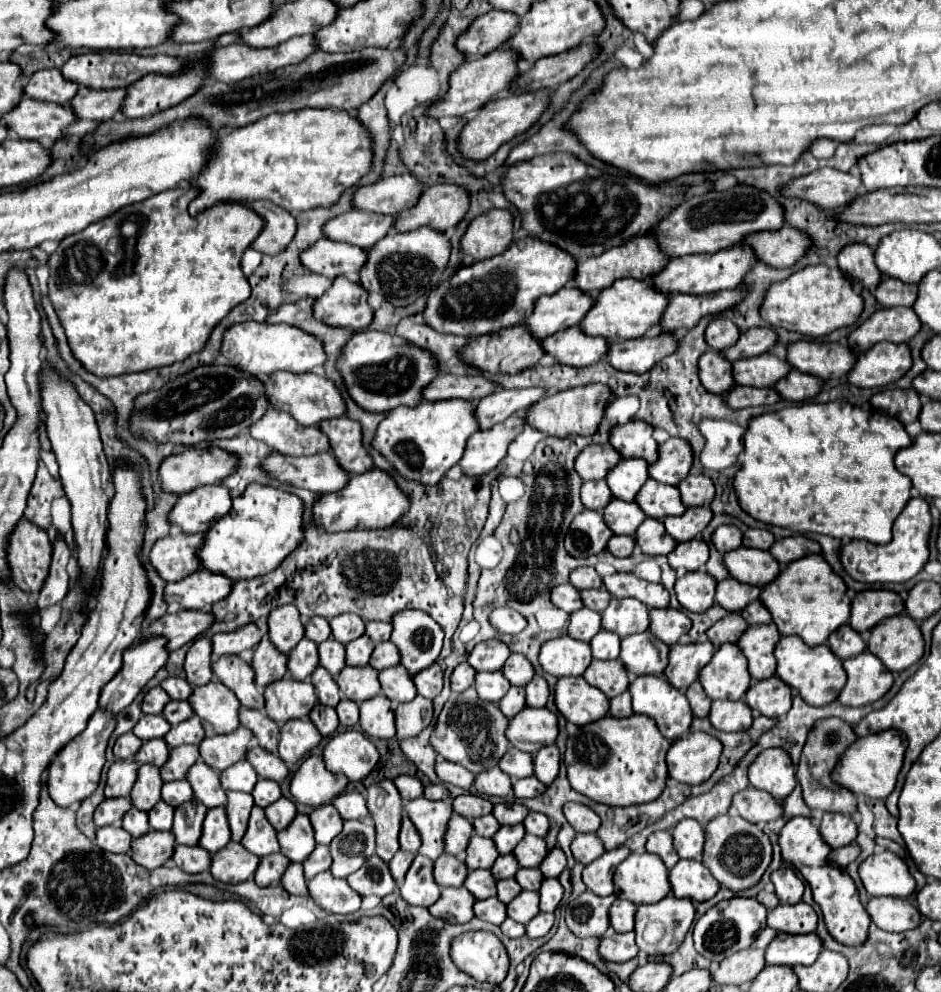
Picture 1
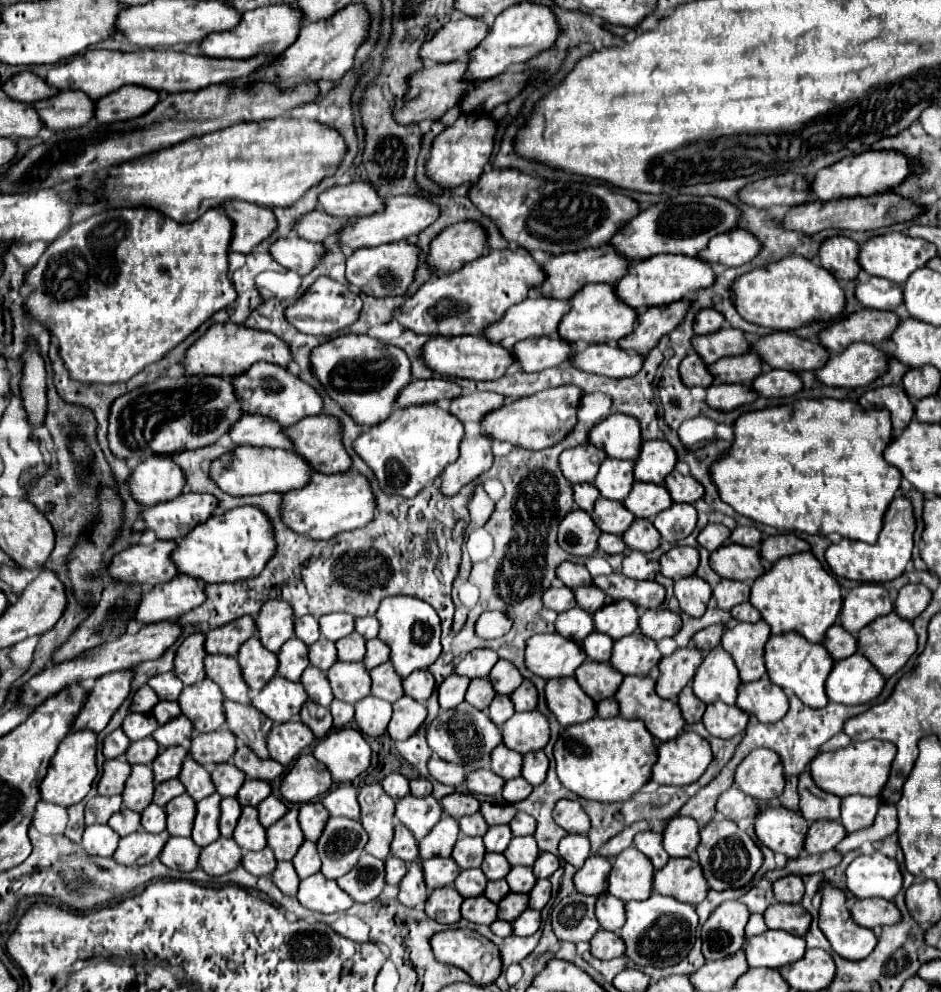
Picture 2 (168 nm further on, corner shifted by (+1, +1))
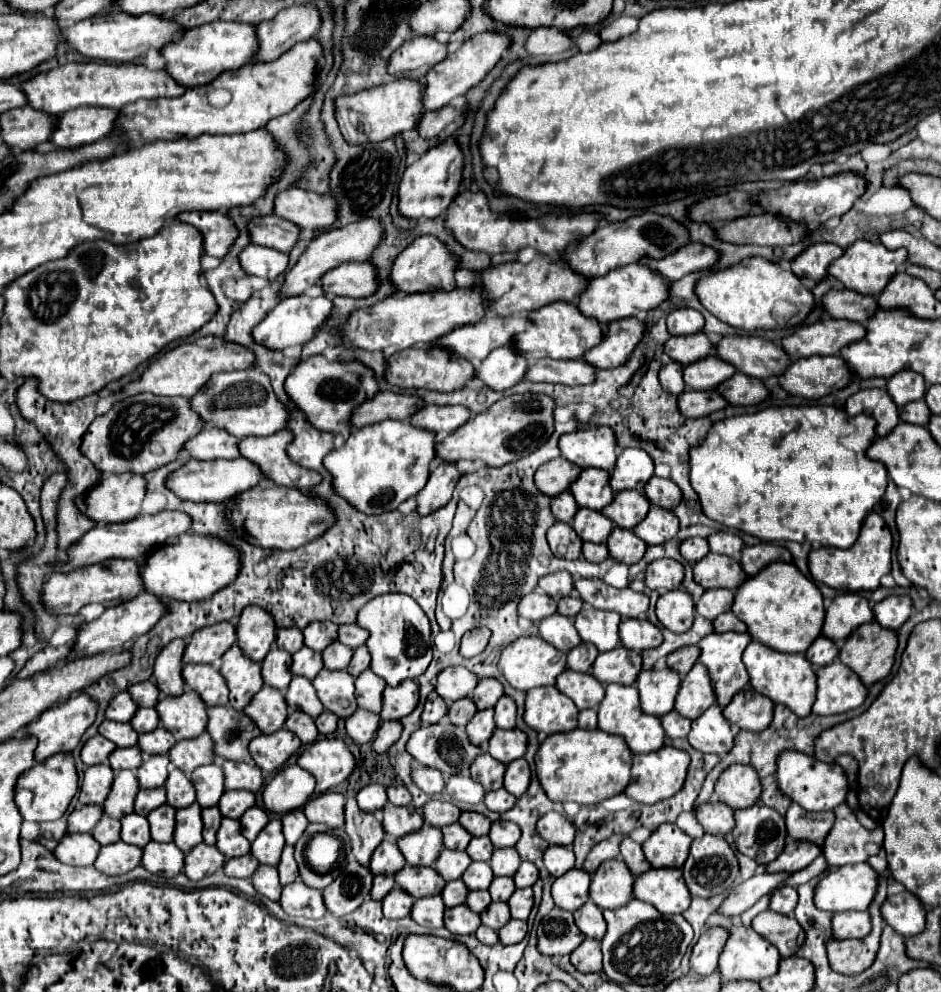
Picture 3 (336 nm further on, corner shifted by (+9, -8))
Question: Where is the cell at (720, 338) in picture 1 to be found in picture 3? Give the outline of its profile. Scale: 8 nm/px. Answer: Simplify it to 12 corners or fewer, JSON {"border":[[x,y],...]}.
{"border":[[677,309],[667,317],[671,335],[703,331],[705,319],[695,309]]}

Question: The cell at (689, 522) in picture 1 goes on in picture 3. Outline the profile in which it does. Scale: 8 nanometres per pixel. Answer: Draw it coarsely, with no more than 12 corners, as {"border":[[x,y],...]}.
{"border":[[653,507],[633,533],[647,545],[661,545],[679,531],[671,509]]}

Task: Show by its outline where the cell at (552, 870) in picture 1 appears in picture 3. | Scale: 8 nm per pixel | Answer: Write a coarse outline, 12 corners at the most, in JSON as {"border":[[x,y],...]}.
{"border":[[523,861],[513,879],[519,889],[539,879],[539,869]]}

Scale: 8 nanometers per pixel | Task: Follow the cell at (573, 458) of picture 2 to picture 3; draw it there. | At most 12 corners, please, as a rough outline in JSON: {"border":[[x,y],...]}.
{"border":[[557,457],[537,469],[539,491],[569,489],[581,467]]}

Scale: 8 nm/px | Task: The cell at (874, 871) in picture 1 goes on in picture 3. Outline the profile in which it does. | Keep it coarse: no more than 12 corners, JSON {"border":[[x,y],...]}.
{"border":[[869,863],[845,865],[815,889],[823,911],[867,911],[879,887]]}

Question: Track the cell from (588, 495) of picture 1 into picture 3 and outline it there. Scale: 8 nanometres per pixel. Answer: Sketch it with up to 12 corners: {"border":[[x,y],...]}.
{"border":[[569,491],[553,497],[551,511],[559,521],[571,523],[579,511]]}

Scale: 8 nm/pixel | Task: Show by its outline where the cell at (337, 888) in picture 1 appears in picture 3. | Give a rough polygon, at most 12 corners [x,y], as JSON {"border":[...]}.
{"border":[[301,881],[283,887],[279,905],[289,917],[321,919],[321,891]]}

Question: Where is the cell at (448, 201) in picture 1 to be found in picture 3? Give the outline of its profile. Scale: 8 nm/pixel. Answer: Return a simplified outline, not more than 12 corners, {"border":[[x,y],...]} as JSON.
{"border":[[363,219],[315,237],[283,295],[301,295],[345,261],[367,261],[385,235]]}

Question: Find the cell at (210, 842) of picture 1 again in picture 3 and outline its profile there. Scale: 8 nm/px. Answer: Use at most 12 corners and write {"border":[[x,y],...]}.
{"border":[[201,805],[177,811],[175,845],[185,853],[203,841]]}

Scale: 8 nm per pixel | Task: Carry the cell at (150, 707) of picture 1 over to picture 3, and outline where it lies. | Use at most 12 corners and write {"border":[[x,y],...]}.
{"border":[[129,693],[109,703],[105,715],[111,721],[133,719],[137,705]]}

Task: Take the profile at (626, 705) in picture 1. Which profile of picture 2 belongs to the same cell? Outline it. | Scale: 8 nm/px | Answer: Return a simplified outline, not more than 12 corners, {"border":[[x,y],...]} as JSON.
{"border":[[613,698],[597,702],[599,718],[617,716]]}

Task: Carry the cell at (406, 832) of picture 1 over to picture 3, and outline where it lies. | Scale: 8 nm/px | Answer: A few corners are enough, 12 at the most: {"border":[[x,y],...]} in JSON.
{"border":[[385,839],[373,853],[373,875],[393,875],[405,867],[393,839]]}

